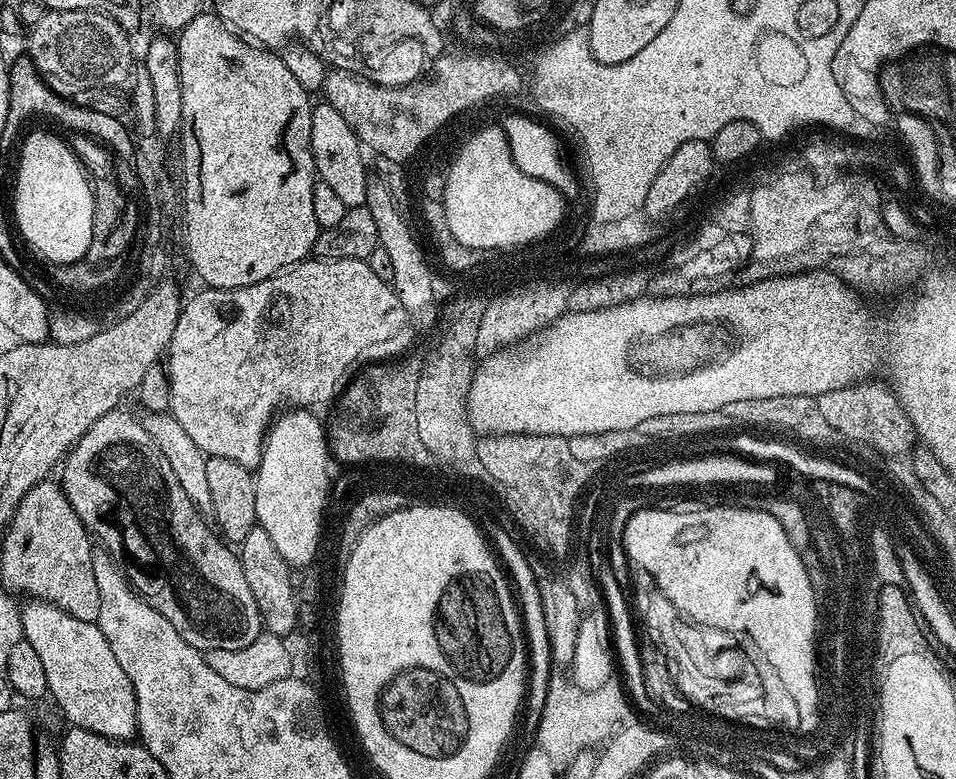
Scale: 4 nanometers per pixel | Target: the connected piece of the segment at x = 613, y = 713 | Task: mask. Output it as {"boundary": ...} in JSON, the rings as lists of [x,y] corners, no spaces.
{"boundary":[[[613,676],[592,691],[580,689],[566,682],[565,684],[557,682],[554,678],[549,680],[536,728],[536,746],[548,754],[552,760],[565,761],[571,750],[580,750],[585,747],[584,726],[591,728],[590,732],[596,738],[615,735],[622,728],[635,727],[637,713],[623,683],[617,677]]]}

